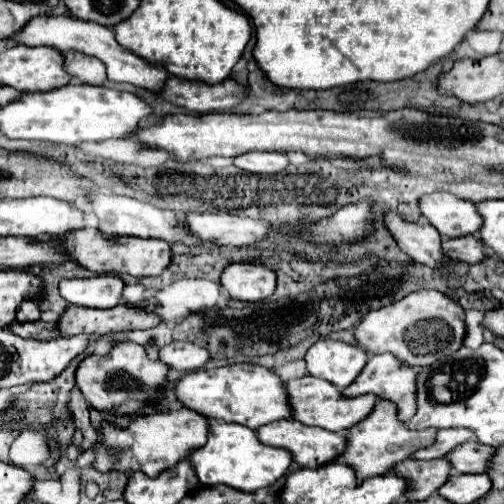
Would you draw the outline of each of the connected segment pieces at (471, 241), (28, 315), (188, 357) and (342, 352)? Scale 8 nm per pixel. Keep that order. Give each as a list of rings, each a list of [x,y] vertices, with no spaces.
[[[464,236],[464,238],[452,238],[452,240],[444,238],[442,248],[444,248],[446,256],[450,256],[452,260],[458,260],[458,262],[476,264],[486,258],[484,244],[476,236]]]
[[[24,300],[16,310],[16,320],[18,322],[36,322],[36,320],[40,320],[40,308],[38,308],[36,300]]]
[[[170,342],[164,348],[160,348],[158,358],[174,370],[192,372],[200,370],[210,360],[210,354],[206,348],[196,346],[192,342]]]
[[[318,340],[314,346],[310,346],[304,360],[310,376],[324,378],[338,390],[344,390],[364,368],[368,354],[362,348],[338,340]]]

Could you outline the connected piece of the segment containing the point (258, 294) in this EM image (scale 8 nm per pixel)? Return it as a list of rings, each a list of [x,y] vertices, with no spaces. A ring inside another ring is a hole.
[[[254,262],[230,264],[222,274],[222,286],[232,298],[246,302],[264,300],[276,288],[276,272]]]

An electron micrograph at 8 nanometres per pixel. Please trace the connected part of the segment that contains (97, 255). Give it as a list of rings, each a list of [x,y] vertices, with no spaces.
[[[84,228],[64,236],[68,252],[72,252],[74,262],[92,270],[94,274],[130,274],[134,278],[158,276],[162,274],[172,260],[170,244],[158,238],[138,238],[138,236],[118,236],[116,240],[104,238],[94,228]]]

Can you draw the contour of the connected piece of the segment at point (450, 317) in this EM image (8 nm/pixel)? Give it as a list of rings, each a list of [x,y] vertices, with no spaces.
[[[420,290],[380,310],[372,310],[354,328],[356,344],[362,346],[370,356],[390,352],[410,368],[430,366],[450,352],[456,352],[456,348],[462,346],[464,334],[464,310],[436,290]]]

